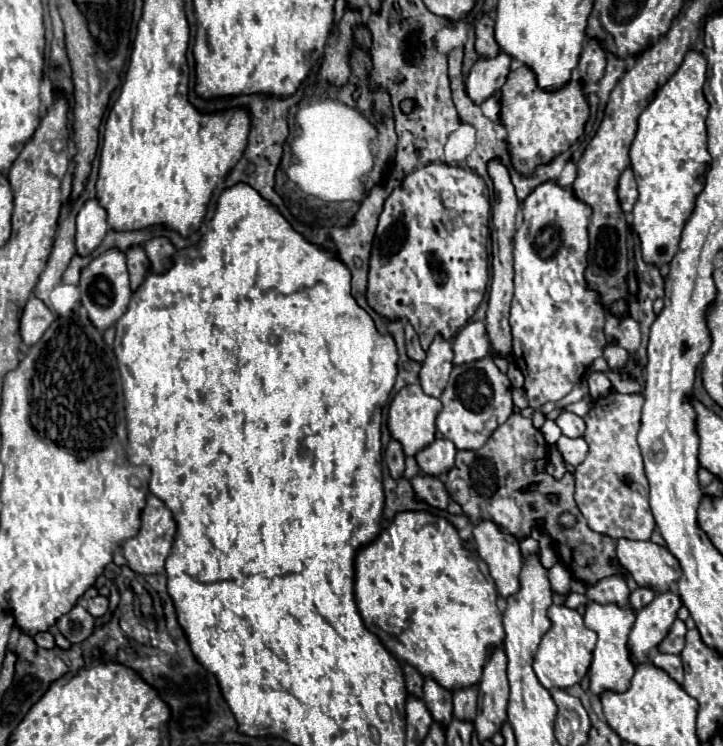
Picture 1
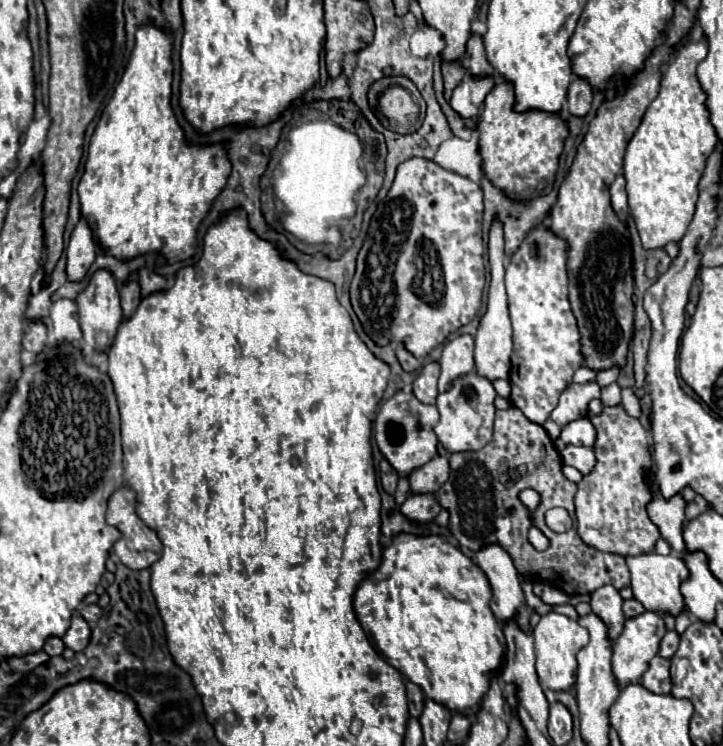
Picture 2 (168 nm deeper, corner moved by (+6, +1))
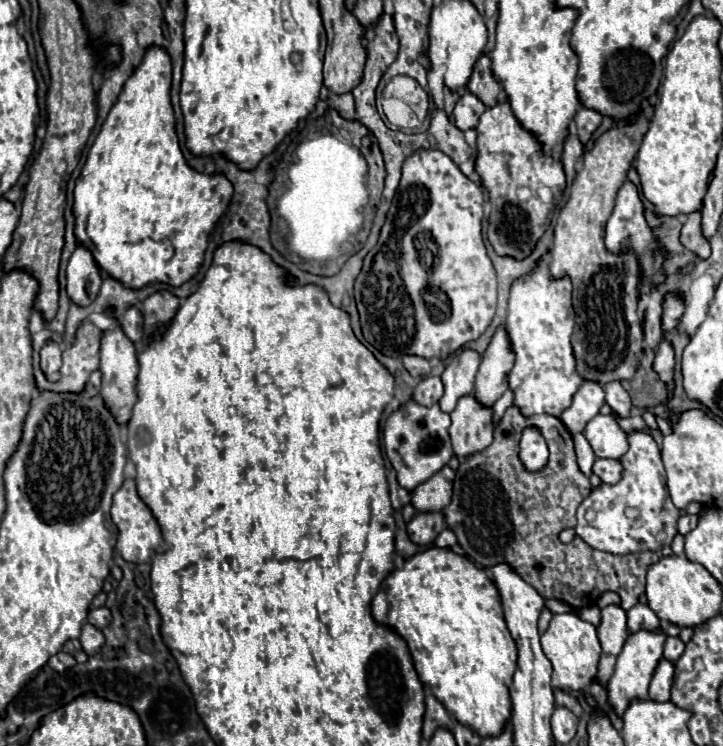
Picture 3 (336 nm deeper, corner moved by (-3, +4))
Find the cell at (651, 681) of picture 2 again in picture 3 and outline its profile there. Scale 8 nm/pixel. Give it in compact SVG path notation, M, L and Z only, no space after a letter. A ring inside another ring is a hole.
M660 660L654 672L654 678L650 682L650 700L656 702L668 702L670 700L670 690L674 682L674 664L668 660Z

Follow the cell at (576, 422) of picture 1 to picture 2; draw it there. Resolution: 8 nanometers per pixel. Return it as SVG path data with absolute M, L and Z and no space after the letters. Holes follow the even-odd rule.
M583 417L583 419L571 421L561 427L561 435L555 439L555 447L557 447L557 451L563 451L563 447L567 447L567 445L593 447L593 441L595 441L595 427L591 425L591 421L587 417ZM583 431L585 431L585 441L583 441Z

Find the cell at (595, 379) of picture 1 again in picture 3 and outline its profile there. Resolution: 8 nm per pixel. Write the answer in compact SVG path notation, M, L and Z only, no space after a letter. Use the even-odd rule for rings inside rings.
M584 382L574 394L572 404L562 412L560 420L572 434L584 432L586 424L600 412L604 406L604 390L596 382Z

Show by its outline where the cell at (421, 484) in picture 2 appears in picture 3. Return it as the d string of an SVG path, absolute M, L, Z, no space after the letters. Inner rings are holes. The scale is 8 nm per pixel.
M444 466L412 492L412 506L418 512L440 512L452 500L452 480L452 468Z

